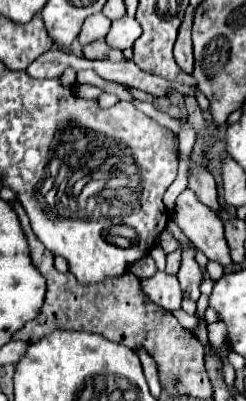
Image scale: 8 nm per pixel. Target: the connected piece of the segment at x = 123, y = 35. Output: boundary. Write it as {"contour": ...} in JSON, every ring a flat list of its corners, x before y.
{"contour":[[121,17,121,19,115,19,109,33,107,33,107,43,109,47,113,49,129,49,133,47,133,43,139,39,141,35,141,27,139,23,133,19,133,17]]}

